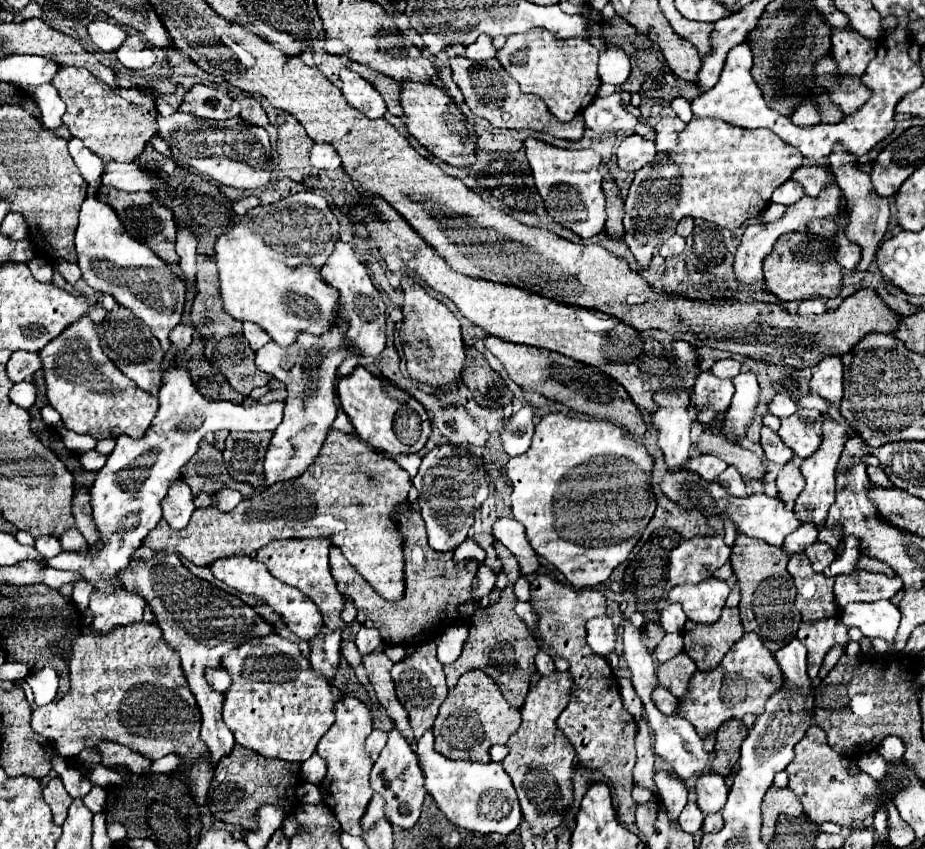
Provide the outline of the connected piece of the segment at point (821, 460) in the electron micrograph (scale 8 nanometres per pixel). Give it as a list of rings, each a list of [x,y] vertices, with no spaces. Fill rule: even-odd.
[[[824,416],[824,428],[822,428],[822,444],[816,452],[816,456],[810,456],[808,460],[802,462],[800,466],[800,472],[802,476],[806,478],[806,486],[804,490],[800,492],[800,496],[796,498],[796,504],[794,504],[794,514],[800,522],[812,522],[816,524],[818,528],[822,528],[826,516],[828,516],[828,508],[834,504],[834,474],[836,474],[836,462],[844,450],[844,444],[848,440],[848,434],[844,430],[844,426],[836,424],[832,418]]]

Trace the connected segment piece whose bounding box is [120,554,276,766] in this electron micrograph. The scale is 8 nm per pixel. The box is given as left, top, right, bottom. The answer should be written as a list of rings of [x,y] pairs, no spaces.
[[[154,554],[152,560],[136,558],[130,562],[130,566],[120,574],[122,584],[128,590],[138,592],[150,606],[150,610],[156,616],[156,624],[164,632],[164,640],[178,650],[182,668],[188,680],[188,686],[198,702],[200,714],[202,714],[202,730],[200,740],[206,744],[212,766],[218,764],[222,756],[226,756],[234,746],[234,736],[226,728],[226,724],[220,720],[222,716],[222,702],[224,696],[218,692],[212,692],[204,678],[204,668],[212,666],[218,668],[224,654],[230,650],[242,646],[250,638],[262,638],[268,634],[274,634],[276,628],[268,624],[256,608],[244,604],[240,598],[210,586],[206,580],[194,576],[176,554]]]

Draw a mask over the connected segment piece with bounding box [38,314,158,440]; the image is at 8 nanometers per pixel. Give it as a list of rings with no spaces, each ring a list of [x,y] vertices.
[[[86,314],[50,340],[38,356],[42,360],[48,404],[58,410],[64,426],[76,434],[90,434],[94,440],[118,438],[120,434],[140,438],[158,412],[158,398],[138,392],[136,384],[102,352],[96,324]]]

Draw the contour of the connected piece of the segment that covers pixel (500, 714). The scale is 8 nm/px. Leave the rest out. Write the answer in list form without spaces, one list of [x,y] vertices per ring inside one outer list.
[[[466,672],[460,676],[458,684],[450,688],[448,698],[442,702],[436,722],[432,726],[434,732],[434,748],[442,756],[450,760],[476,760],[490,762],[488,750],[494,744],[506,744],[508,738],[520,726],[520,712],[514,710],[484,672]]]

